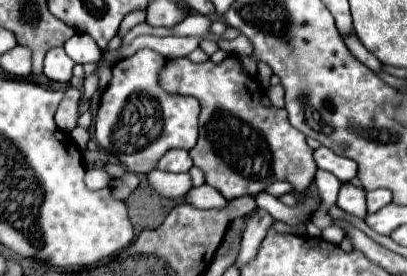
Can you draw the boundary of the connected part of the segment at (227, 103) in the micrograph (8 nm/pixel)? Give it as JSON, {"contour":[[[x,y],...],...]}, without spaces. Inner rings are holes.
{"contour":[[[230,54],[220,64],[212,60],[192,64],[188,58],[168,60],[160,72],[160,82],[166,92],[200,100],[200,132],[190,156],[194,166],[204,172],[206,184],[220,190],[226,200],[244,194],[254,196],[274,180],[290,182],[294,194],[308,190],[318,166],[312,158],[312,148],[306,144],[306,136],[290,126],[282,108],[262,102],[260,82],[242,70],[236,54]]]}

